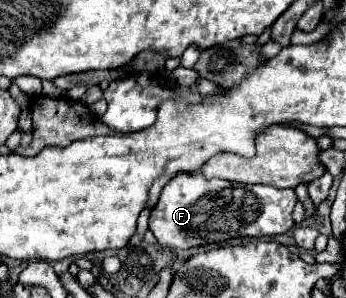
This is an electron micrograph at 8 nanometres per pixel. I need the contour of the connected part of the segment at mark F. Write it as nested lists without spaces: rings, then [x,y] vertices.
[[[177,172],[169,184],[163,188],[157,206],[151,210],[149,228],[153,230],[157,242],[169,248],[193,248],[207,242],[223,242],[235,236],[275,236],[285,234],[295,226],[293,208],[297,204],[295,190],[279,190],[267,184],[239,184],[229,180],[207,180],[199,172]]]

